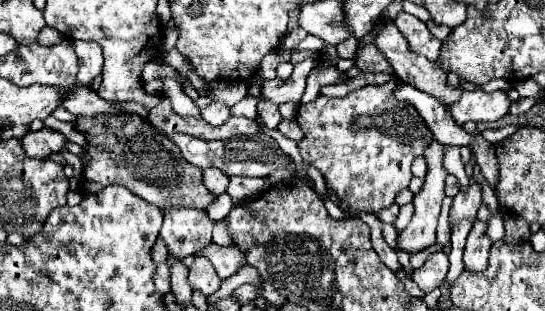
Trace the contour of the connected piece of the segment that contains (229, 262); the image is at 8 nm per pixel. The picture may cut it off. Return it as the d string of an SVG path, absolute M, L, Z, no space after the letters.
M209 244L207 248L199 250L195 256L205 256L215 266L219 278L229 278L245 264L245 254L239 250L239 246L223 248L217 244Z

